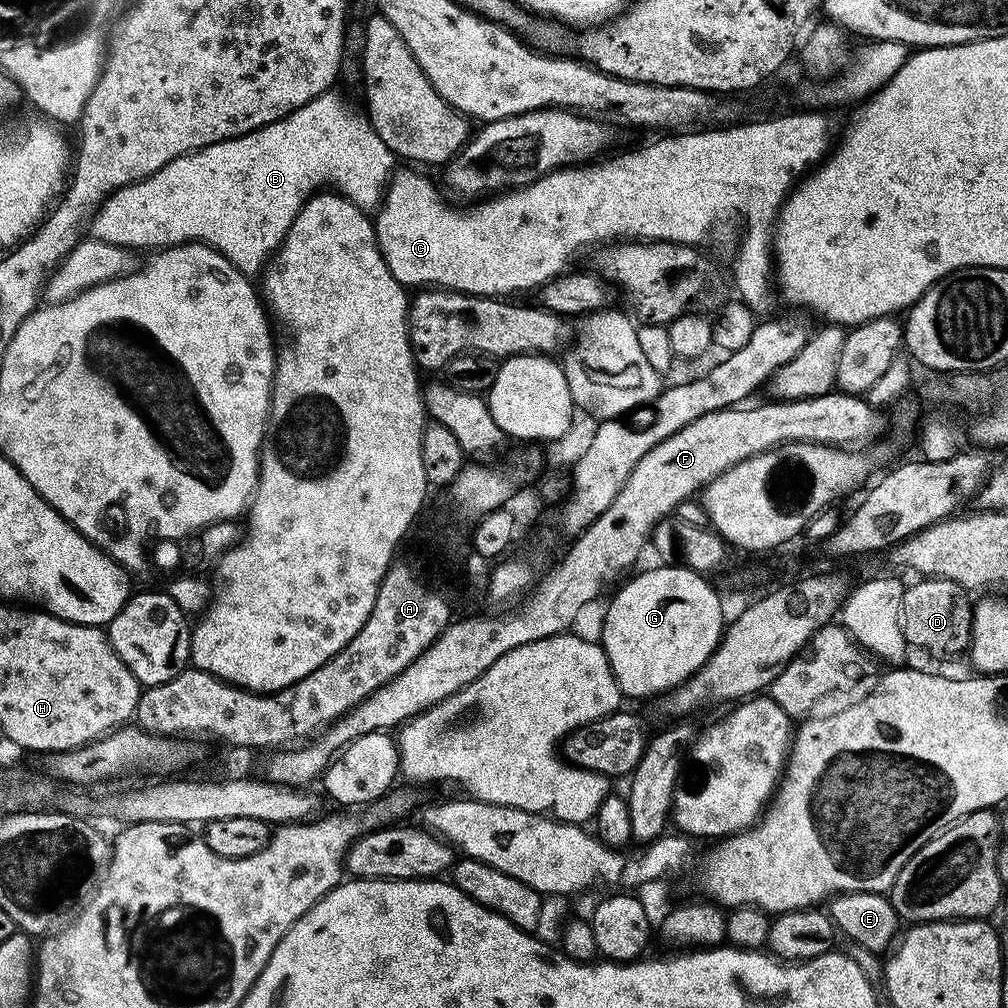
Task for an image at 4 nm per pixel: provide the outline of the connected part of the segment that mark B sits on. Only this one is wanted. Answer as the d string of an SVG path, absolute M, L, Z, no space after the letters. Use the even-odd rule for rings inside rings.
M329 90L323 92L318 98L314 98L306 106L294 110L288 116L283 116L278 122L270 122L266 126L262 126L245 136L223 140L217 144L199 148L197 152L188 152L184 156L179 156L170 162L166 162L166 166L162 166L162 170L150 174L145 180L127 184L125 188L120 188L117 192L111 192L91 217L90 236L96 240L116 244L119 247L129 250L135 250L135 248L159 250L170 248L173 244L191 244L193 242L208 244L214 250L222 253L239 272L252 278L255 277L255 272L260 274L265 271L270 257L284 241L284 235L290 230L294 218L300 213L304 203L313 194L329 188L347 196L353 204L357 204L364 212L369 214L375 213L383 201L388 181L397 167L397 165L395 166L396 163L398 163L397 157L388 149L386 142L382 142L382 138L378 138L378 134L373 130L372 123L368 121L367 115L363 111L355 112L354 109L348 108L347 102L336 93L336 90Z

